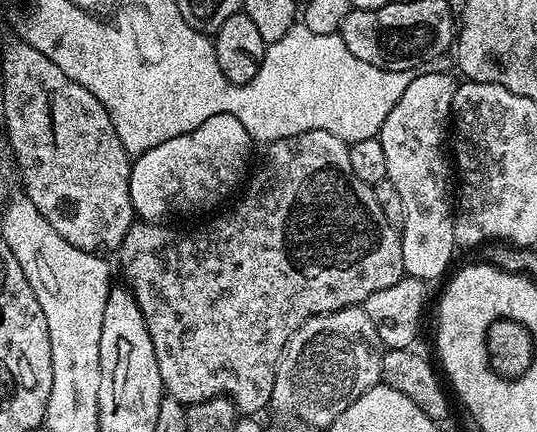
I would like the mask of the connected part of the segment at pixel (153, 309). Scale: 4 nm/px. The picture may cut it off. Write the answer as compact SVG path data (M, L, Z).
M312 129L272 142L266 149L269 150L265 153L261 170L248 178L249 190L238 199L237 206L226 217L219 218L206 233L180 233L177 229L168 229L165 223L135 223L127 231L119 250L124 284L133 293L133 299L143 313L147 335L151 335L151 347L155 347L155 363L159 363L162 390L186 407L203 403L203 399L230 397L242 414L257 415L260 409L268 410L279 359L304 321L321 313L360 306L375 291L383 291L383 287L391 287L391 283L399 283L406 276L398 226L387 223L387 215L383 215L383 211L379 211L379 203L375 203L373 187L363 183L363 179L351 171L351 155L346 142L327 131Z

